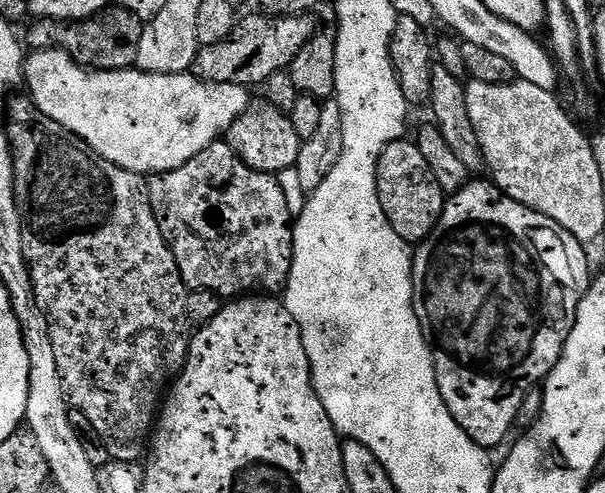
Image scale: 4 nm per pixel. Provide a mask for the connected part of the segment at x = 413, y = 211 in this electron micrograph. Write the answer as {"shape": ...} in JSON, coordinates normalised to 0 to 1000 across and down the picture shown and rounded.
{"shape":[[[664,282],[636,296],[623,325],[623,385],[633,436],[640,436],[640,452],[646,452],[653,477],[678,493],[694,493],[716,475],[732,436],[739,396],[726,379],[726,363],[712,339],[706,339],[706,323],[699,323],[699,306],[693,306],[688,290]]]}

